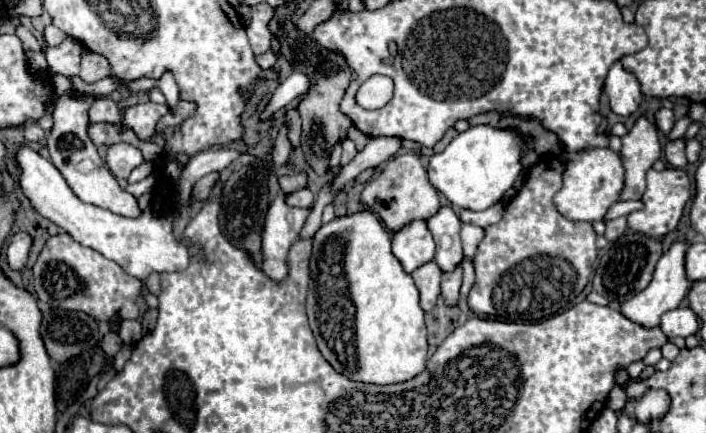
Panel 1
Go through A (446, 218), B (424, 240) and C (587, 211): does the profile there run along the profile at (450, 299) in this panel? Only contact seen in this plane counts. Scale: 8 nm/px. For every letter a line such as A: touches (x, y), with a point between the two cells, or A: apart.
A: touches (453, 269)
B: apart
C: apart

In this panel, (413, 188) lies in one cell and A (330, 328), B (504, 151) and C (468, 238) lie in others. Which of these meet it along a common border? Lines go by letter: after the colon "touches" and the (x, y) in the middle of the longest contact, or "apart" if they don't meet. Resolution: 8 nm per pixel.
A: touches (379, 219)
B: touches (429, 181)
C: apart

